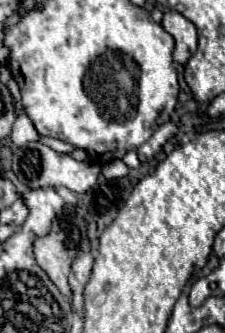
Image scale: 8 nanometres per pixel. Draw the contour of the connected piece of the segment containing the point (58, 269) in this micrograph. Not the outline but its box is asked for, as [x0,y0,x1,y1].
[34,230,72,298]

